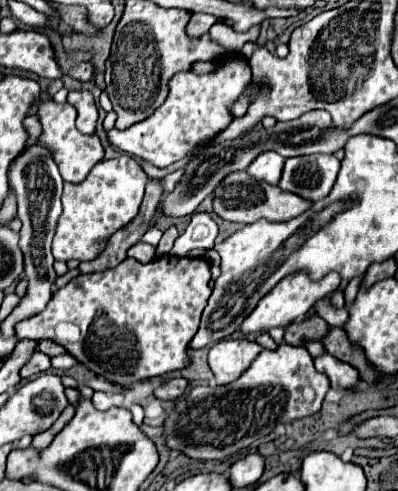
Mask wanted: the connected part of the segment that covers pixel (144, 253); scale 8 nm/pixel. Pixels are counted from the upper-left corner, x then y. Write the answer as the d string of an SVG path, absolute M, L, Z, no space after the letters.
M138 241L136 245L130 247L130 257L136 259L136 261L142 261L142 263L148 263L148 261L152 261L156 257L156 253L154 253L152 245L146 245L146 243Z

